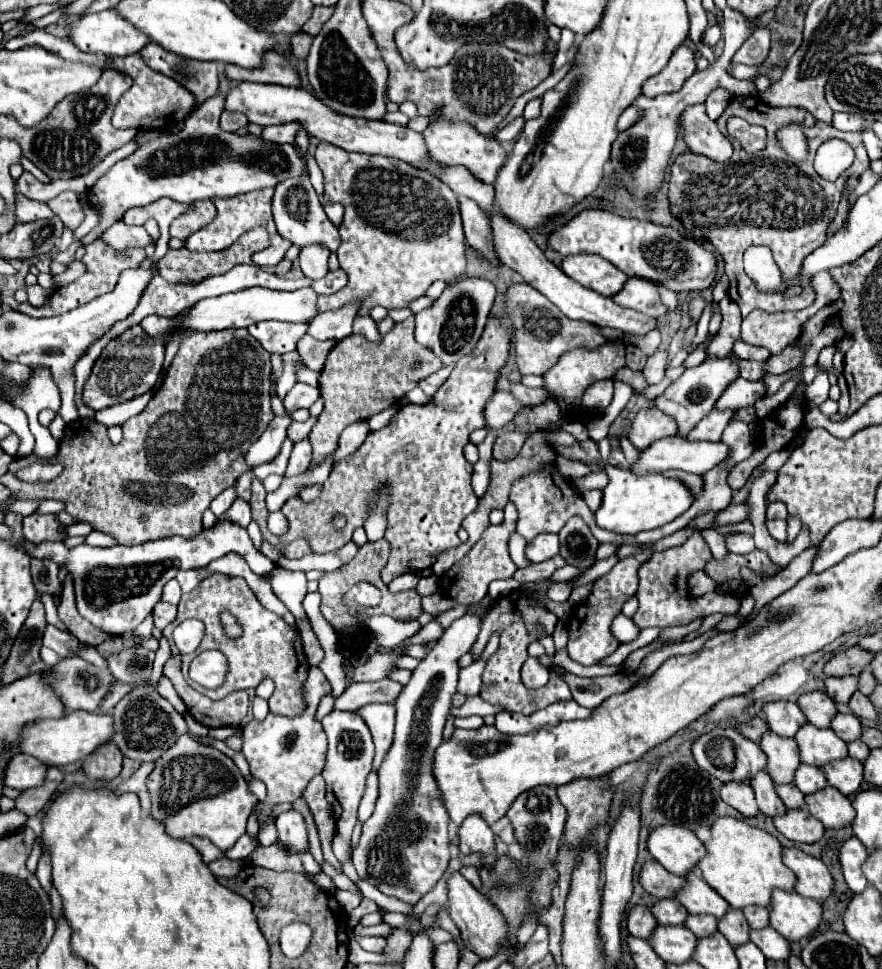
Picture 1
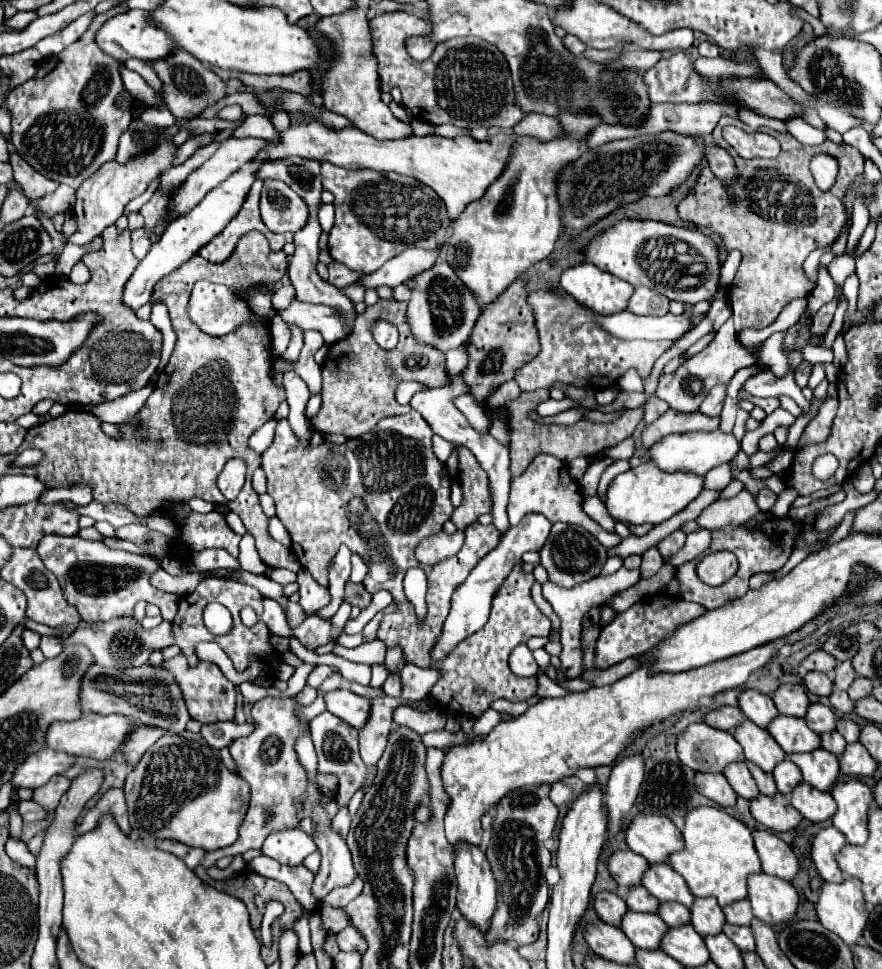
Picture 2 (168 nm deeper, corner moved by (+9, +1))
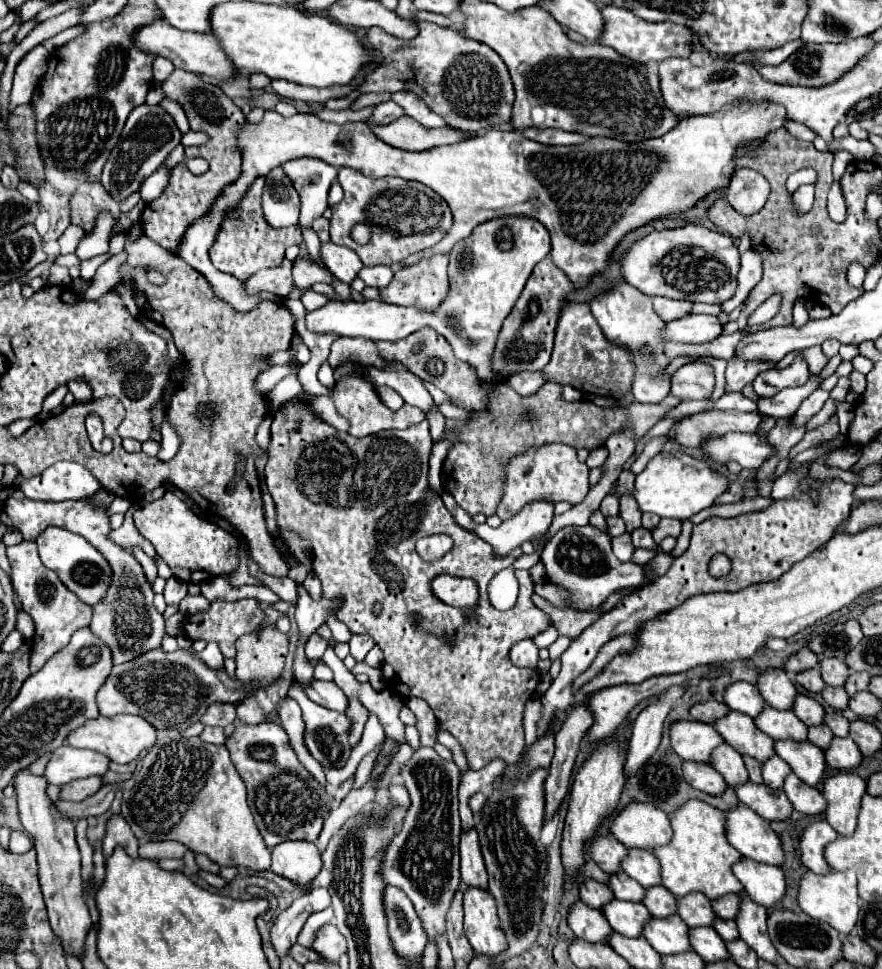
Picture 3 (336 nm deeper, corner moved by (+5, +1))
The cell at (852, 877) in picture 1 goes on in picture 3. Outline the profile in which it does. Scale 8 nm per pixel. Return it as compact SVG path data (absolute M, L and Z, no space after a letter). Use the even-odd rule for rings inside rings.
M814 821L800 833L800 861L814 873L828 873L830 867L822 855L824 847L834 841L838 833L826 821Z

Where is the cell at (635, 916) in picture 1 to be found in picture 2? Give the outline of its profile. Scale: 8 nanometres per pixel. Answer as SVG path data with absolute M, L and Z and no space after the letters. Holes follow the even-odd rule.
M610 891L596 895L594 909L600 915L600 919L608 925L618 925L620 917L624 917L624 913L628 913L626 901L622 897L618 897L616 893L610 893Z

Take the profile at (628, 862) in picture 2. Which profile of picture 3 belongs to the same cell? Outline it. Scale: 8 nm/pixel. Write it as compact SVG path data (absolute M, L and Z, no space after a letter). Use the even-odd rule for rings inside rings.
M598 835L592 839L592 843L588 847L588 855L596 861L596 865L604 873L612 875L612 873L620 871L620 861L628 855L628 851L620 841L612 839L612 837Z

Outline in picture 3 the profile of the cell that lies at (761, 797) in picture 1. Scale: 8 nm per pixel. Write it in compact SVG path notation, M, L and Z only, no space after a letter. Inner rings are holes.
M728 743L716 747L712 751L712 763L710 763L724 779L730 787L748 781L748 773L742 761L742 755L738 751L734 751Z

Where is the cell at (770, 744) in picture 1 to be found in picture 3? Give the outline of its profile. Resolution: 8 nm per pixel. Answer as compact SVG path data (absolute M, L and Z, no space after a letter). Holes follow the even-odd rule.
M730 711L726 717L720 717L720 721L714 721L712 727L740 755L750 755L760 763L774 755L774 741L762 733L748 715Z

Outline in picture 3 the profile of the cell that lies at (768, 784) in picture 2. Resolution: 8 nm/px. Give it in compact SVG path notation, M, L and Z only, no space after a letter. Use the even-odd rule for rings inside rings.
M744 757L744 765L746 765L746 769L748 769L748 777L750 777L750 781L754 781L754 783L762 783L762 771L760 771L760 763L756 761L756 759L752 759L752 757Z

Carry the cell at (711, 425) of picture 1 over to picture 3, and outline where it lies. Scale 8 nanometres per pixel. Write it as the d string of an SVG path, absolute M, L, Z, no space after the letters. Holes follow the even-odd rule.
M732 357L726 369L726 391L740 391L744 385L752 383L758 373L772 369L774 361L744 361L740 357Z

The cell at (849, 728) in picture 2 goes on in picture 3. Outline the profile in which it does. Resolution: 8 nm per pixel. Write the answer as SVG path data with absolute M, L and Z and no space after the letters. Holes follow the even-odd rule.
M828 711L824 715L824 725L828 725L836 737L848 737L850 721L840 711Z

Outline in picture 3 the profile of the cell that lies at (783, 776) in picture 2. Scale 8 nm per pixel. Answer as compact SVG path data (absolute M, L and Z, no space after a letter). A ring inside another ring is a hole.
M772 755L770 759L766 759L762 763L762 779L770 789L782 789L784 785L784 777L790 773L792 769L788 769L788 763L782 761L780 757Z

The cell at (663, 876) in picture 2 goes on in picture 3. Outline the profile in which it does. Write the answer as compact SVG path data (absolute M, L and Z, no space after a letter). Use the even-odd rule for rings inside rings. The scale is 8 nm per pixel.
M628 849L628 857L622 861L622 871L636 879L642 887L660 885L660 863L650 851Z

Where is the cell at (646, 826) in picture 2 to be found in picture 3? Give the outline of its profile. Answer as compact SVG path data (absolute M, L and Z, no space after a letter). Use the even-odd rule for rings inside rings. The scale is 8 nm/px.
M636 801L610 817L610 831L622 845L640 849L654 849L672 839L668 815Z

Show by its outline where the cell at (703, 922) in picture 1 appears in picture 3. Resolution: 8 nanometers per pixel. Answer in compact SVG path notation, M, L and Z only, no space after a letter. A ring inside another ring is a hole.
M654 885L652 889L646 889L642 903L646 905L652 917L662 919L676 913L676 897L668 893L668 889L664 889L662 885Z

